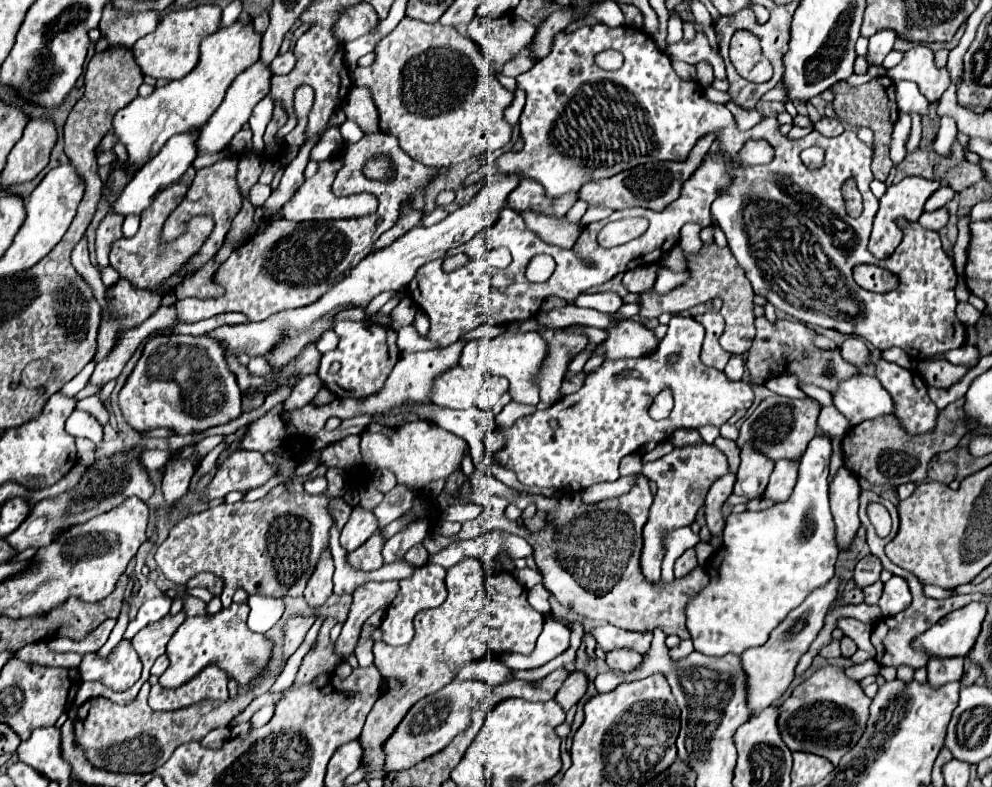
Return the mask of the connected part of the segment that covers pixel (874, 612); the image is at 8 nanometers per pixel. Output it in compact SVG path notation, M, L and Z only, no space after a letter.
M860 603L858 605L836 607L828 614L828 616L826 616L826 624L824 624L824 628L820 630L818 638L812 642L810 650L800 658L800 662L798 662L798 666L796 666L796 676L804 674L804 670L812 664L812 658L818 654L818 650L820 650L824 644L830 642L830 638L832 638L830 634L832 634L832 630L836 628L836 620L838 620L840 616L852 616L852 618L867 625L873 625L883 618L881 609L878 605Z

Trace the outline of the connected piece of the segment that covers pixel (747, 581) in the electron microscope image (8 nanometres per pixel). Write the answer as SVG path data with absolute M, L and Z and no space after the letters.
M816 434L798 466L798 482L792 496L776 506L760 512L730 514L724 528L724 550L718 550L706 570L710 584L686 606L686 626L692 634L694 648L708 656L742 654L746 648L760 646L768 640L770 632L794 610L806 596L828 584L834 578L834 564L838 560L838 548L834 542L834 522L828 504L828 464L832 456L832 440L824 434Z

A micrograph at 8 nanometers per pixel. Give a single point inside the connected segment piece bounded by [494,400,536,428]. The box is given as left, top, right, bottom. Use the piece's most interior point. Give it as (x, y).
(513, 411)

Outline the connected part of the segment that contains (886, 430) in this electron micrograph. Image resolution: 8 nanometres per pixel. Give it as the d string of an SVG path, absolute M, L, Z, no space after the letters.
M957 400L940 410L934 432L928 432L926 436L910 436L906 428L902 428L898 420L894 420L894 416L884 416L852 426L842 440L844 466L854 472L854 476L866 478L870 484L888 484L896 488L904 482L922 482L926 478L926 466L932 456L956 448L956 444L968 430L962 426L962 412L958 412L960 404L962 400Z

